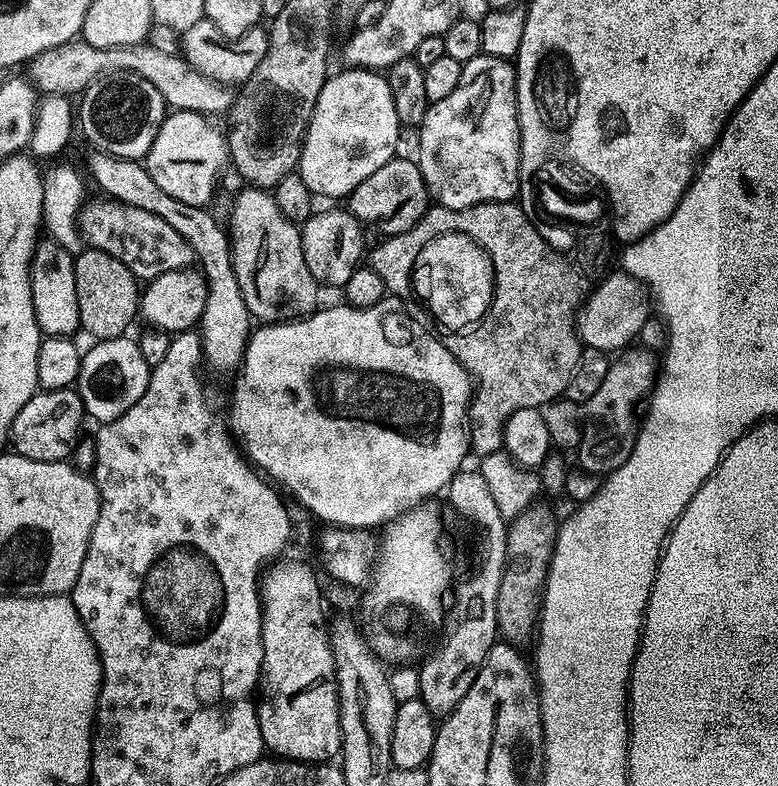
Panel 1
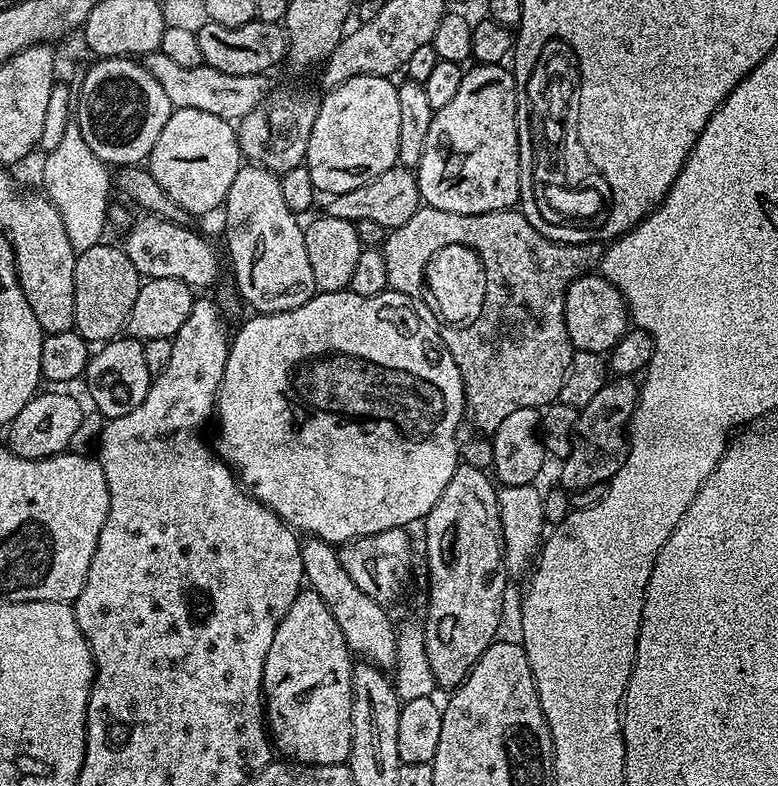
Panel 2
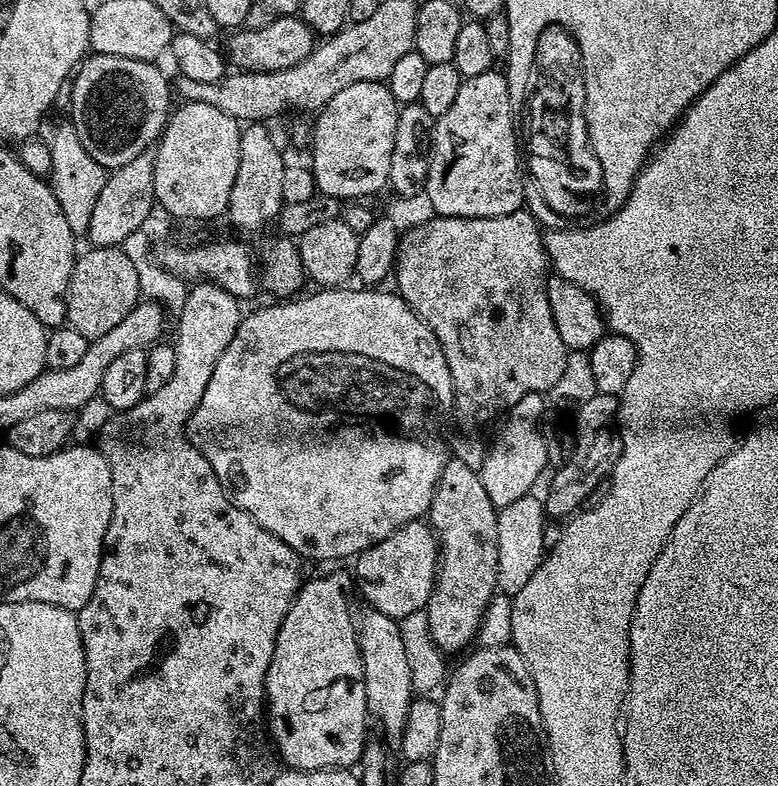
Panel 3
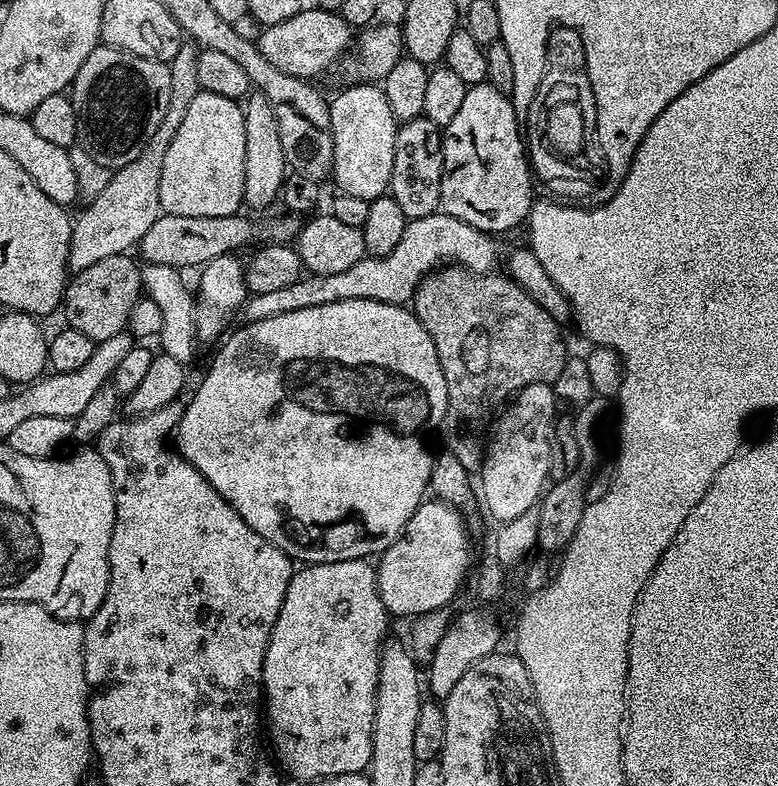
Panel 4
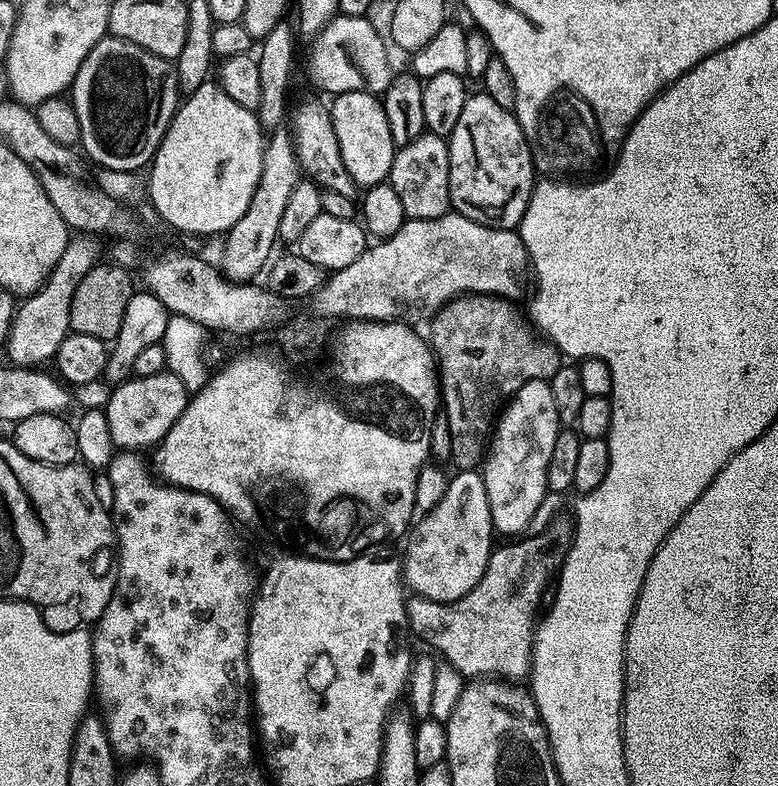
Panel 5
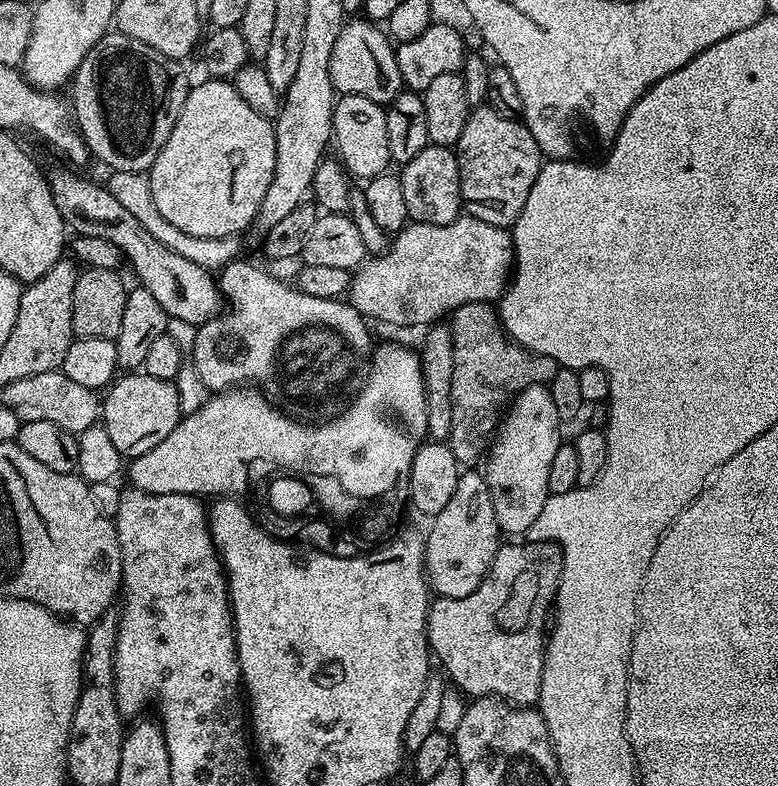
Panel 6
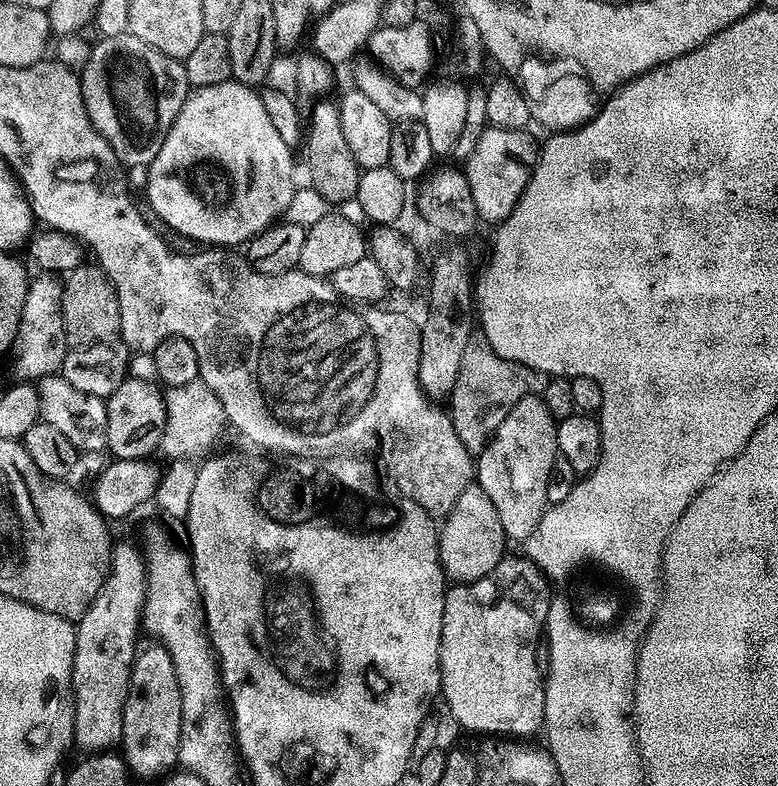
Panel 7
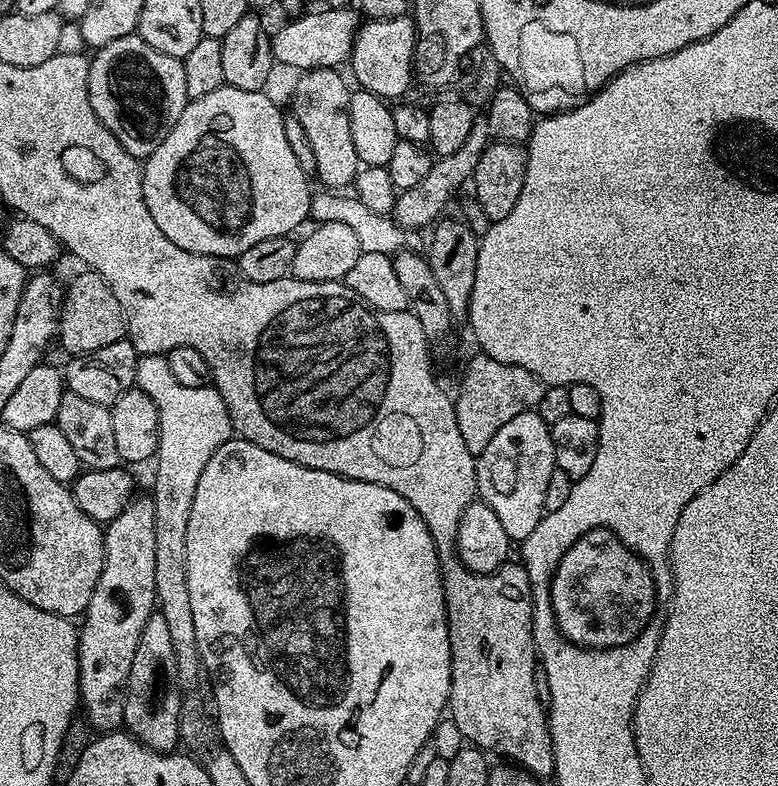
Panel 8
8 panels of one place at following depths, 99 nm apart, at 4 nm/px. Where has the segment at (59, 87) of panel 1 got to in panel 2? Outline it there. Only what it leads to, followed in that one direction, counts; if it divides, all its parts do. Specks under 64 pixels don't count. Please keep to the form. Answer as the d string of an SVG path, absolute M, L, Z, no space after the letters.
M159 50L148 53L143 57L142 63L150 74L154 74L154 78L162 86L166 98L170 98L173 109L206 110L206 114L214 114L229 122L241 120L250 110L254 110L256 104L261 104L270 91L267 75L226 74L222 70L208 67L205 63L193 68L178 66L178 62L166 58L166 54L162 54Z

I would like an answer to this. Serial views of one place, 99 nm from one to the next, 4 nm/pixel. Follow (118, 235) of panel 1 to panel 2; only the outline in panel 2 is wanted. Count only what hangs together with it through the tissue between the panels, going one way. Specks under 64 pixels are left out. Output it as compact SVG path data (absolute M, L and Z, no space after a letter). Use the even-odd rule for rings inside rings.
M144 218L128 232L122 241L125 254L144 278L174 278L192 285L193 289L211 289L217 283L220 260L216 252L196 232L191 232L180 222L163 218ZM216 280L216 281L215 281ZM213 283L213 284L212 284ZM212 284L212 285L211 285Z

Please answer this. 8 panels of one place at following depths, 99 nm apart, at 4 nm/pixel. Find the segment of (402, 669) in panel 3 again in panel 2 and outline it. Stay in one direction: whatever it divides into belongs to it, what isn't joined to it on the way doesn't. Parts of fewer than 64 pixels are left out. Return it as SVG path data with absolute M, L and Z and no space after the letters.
M305 535L300 540L300 553L307 587L316 592L318 598L326 602L330 614L334 614L334 622L338 622L348 643L349 652L361 661L375 664L381 670L391 669L396 662L397 639L393 619L390 620L384 613L376 596L362 594L362 590L358 590L354 578L350 578L350 574L346 574L346 569L342 567L337 545L317 536Z

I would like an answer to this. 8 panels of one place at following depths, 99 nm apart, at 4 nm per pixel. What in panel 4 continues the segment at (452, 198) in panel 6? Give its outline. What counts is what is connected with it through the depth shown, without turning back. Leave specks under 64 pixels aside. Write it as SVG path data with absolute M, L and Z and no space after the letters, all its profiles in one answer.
M415 116L413 120L403 121L396 129L394 138L394 170L392 171L392 183L390 194L398 206L402 206L402 214L406 219L417 220L434 214L440 208L440 183L442 182L442 139L441 125L430 122L422 116Z

